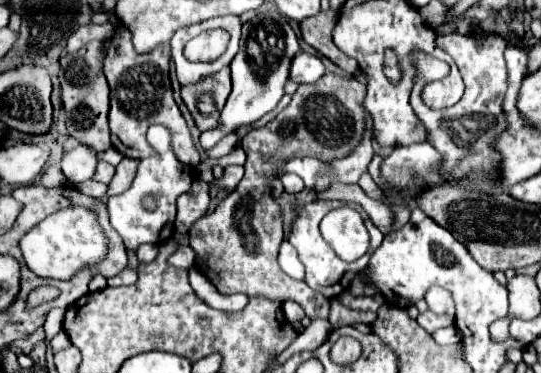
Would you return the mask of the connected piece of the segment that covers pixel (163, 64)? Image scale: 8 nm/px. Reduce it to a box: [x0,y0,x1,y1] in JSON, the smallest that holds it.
[105,26,199,164]

